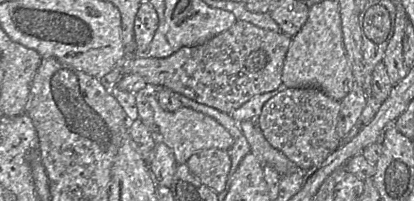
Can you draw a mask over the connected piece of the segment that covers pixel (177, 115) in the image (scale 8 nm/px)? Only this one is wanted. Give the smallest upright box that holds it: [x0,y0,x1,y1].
[147,93,234,164]

